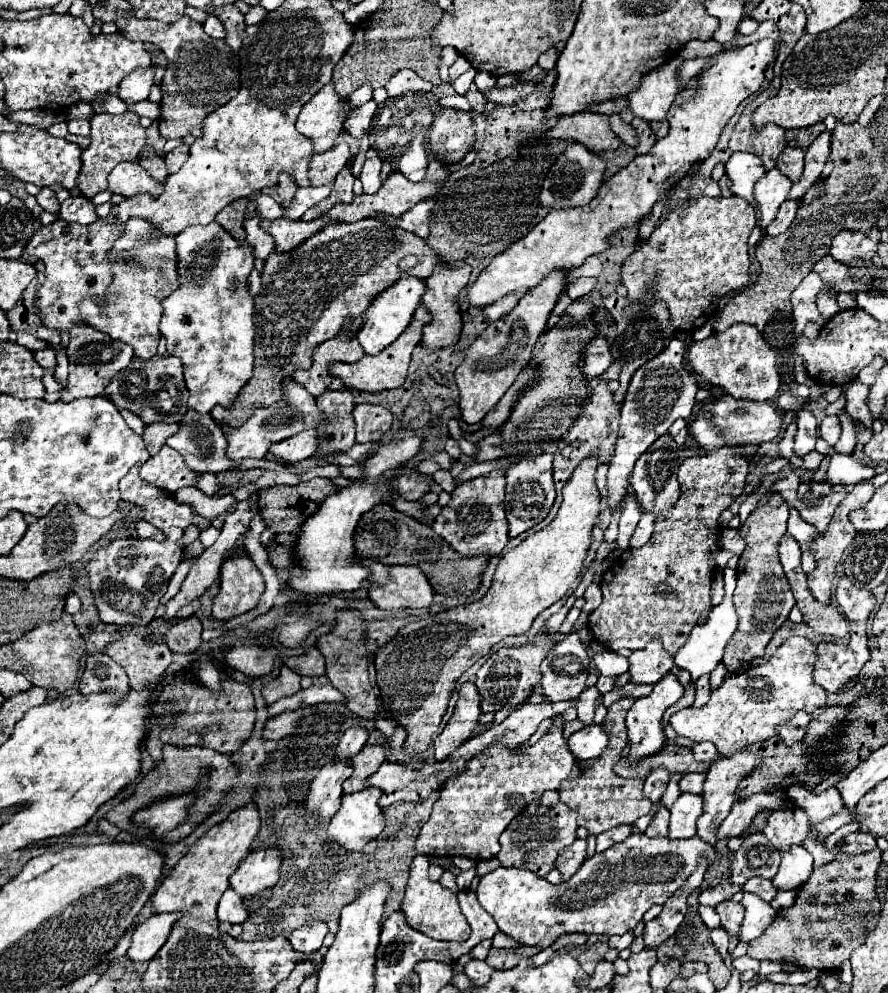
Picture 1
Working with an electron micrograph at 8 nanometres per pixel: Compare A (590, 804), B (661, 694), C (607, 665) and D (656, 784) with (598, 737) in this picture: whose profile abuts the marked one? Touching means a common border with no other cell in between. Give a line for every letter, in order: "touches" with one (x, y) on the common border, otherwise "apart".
A: touches (603, 750)
B: apart
C: apart
D: apart

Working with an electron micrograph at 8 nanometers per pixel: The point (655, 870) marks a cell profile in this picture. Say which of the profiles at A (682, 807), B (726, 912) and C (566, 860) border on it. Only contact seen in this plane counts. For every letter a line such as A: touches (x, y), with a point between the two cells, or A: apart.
A: touches (681, 839)
B: apart
C: touches (576, 871)

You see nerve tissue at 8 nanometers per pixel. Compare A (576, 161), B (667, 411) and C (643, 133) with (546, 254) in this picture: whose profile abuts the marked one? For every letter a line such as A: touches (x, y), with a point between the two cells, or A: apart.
A: touches (580, 205)
B: apart
C: touches (648, 151)

